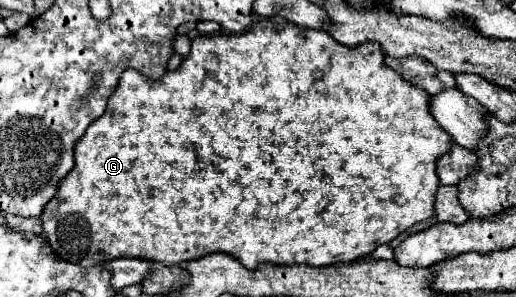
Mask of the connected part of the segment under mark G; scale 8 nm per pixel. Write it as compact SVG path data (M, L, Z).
M262 19L242 33L230 35L200 35L192 39L188 57L182 59L176 71L166 71L162 79L146 79L140 71L126 69L118 87L108 99L108 107L74 147L74 167L60 179L58 191L46 203L40 219L44 237L52 251L84 269L118 257L144 257L166 265L186 263L210 253L222 251L236 257L244 267L260 263L276 265L306 264L312 267L336 265L370 255L378 245L390 243L402 231L434 213L434 199L440 187L436 177L436 159L450 149L450 135L442 131L438 121L428 111L430 95L384 67L384 55L378 43L346 47L334 41L330 33L304 29L286 19Z

